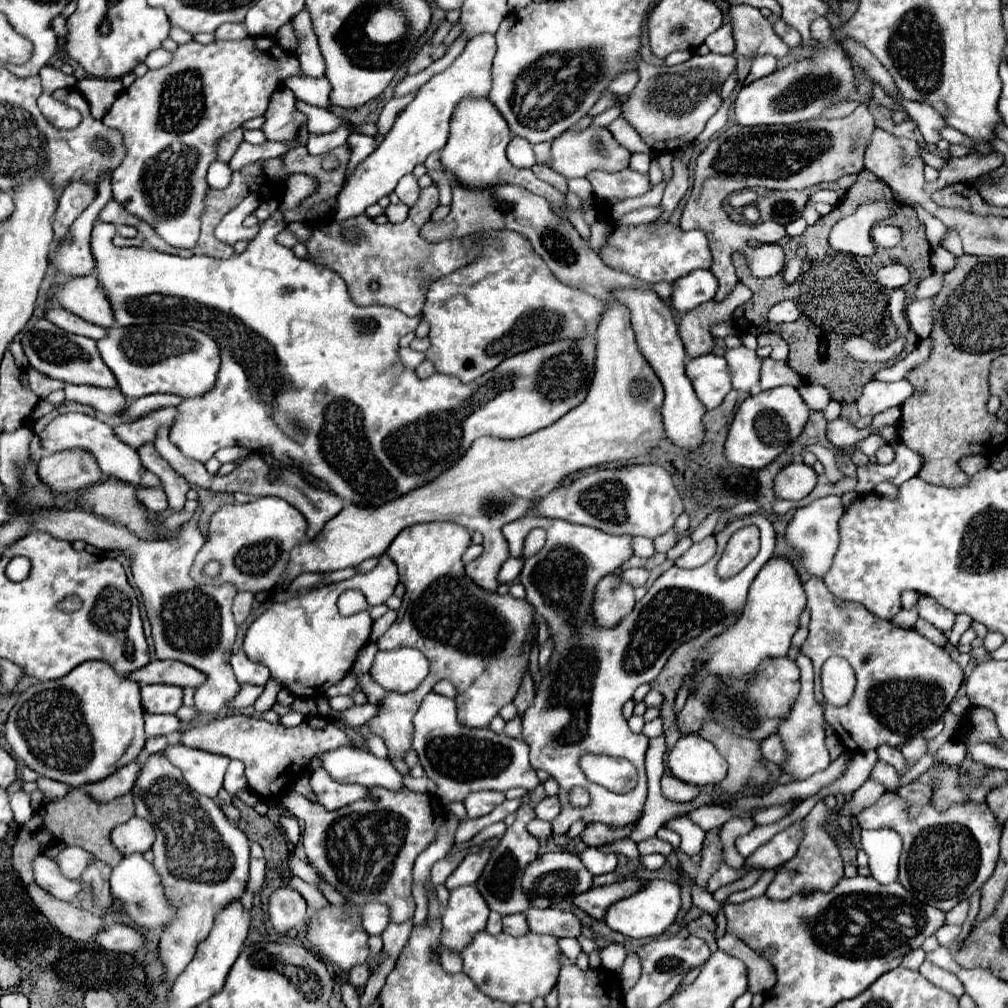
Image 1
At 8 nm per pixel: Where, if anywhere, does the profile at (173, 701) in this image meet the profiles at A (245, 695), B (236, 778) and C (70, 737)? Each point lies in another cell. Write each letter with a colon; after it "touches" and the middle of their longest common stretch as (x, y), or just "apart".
A: apart
B: apart
C: touches (140, 700)

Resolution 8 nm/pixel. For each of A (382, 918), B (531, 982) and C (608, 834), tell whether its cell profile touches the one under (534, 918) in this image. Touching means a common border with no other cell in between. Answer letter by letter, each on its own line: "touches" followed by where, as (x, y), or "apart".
A: apart
B: touches (545, 933)
C: apart

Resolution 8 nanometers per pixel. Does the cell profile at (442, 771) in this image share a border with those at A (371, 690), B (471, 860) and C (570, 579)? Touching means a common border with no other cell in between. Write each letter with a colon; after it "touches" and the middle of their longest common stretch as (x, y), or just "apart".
A: apart
B: apart
C: touches (529, 753)

